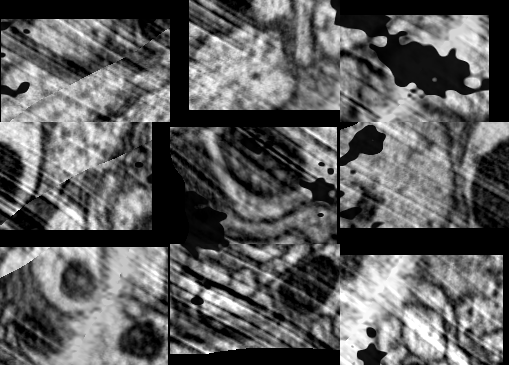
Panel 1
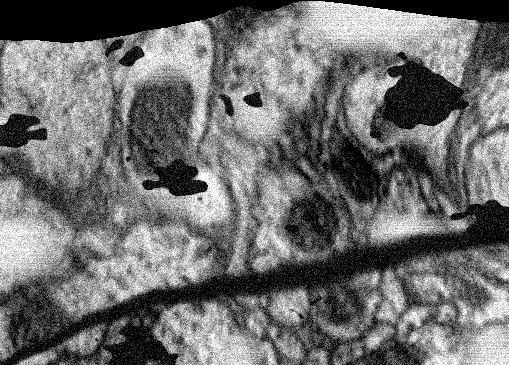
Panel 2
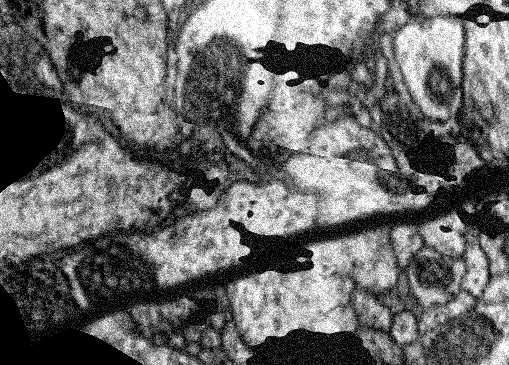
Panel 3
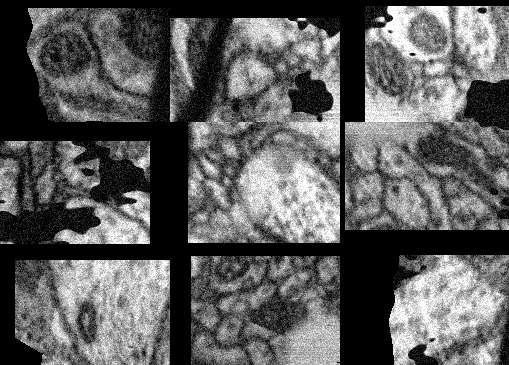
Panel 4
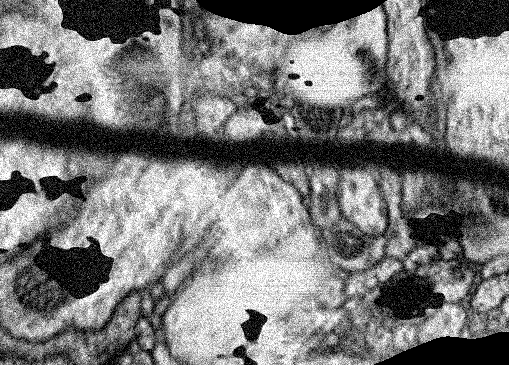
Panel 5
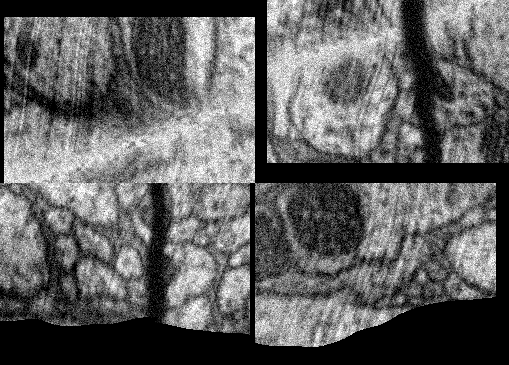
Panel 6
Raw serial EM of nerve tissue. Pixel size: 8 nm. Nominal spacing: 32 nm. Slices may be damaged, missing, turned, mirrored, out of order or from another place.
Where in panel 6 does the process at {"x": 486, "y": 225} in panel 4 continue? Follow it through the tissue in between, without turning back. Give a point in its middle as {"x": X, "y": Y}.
{"x": 207, "y": 237}

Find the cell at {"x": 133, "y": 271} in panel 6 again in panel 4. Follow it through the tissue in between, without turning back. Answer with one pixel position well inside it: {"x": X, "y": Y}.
{"x": 228, "y": 330}

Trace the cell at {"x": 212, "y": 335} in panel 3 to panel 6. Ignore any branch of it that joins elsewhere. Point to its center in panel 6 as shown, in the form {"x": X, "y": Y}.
{"x": 433, "y": 289}

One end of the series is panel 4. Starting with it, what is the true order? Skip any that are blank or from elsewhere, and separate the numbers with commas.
4, 5, 2, 1, 3, 6

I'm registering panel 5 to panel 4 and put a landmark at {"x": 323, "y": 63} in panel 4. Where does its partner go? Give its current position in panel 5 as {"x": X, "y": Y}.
{"x": 276, "y": 91}

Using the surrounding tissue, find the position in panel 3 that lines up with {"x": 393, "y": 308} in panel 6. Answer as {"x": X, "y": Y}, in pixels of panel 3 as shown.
{"x": 172, "y": 350}

